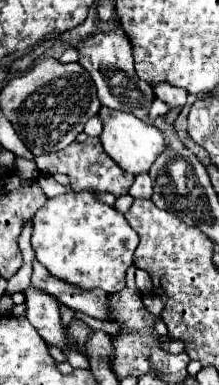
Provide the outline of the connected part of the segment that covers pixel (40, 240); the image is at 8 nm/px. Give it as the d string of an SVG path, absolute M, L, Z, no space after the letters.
M66 191L46 201L34 215L32 247L36 259L54 275L82 289L100 287L108 293L122 289L126 269L132 263L138 233L128 225L126 217L116 207L106 205L96 197L96 191Z

